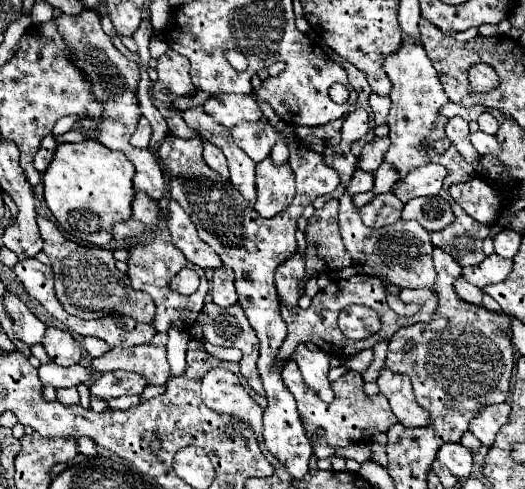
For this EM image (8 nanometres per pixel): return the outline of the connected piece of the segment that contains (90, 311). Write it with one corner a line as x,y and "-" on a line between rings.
37,215
37,225
41,231
41,237
45,241
43,251
51,261
51,267
55,271
55,291
57,299
63,305
63,309
69,315
81,317
81,319
99,319
105,315
121,313
129,315
141,323
151,323
155,317
155,303
151,295
145,295
145,291
137,291
131,287
129,277
121,273
115,267
115,259
107,249
95,247
95,245
77,245
63,237
63,233
53,225
53,221

